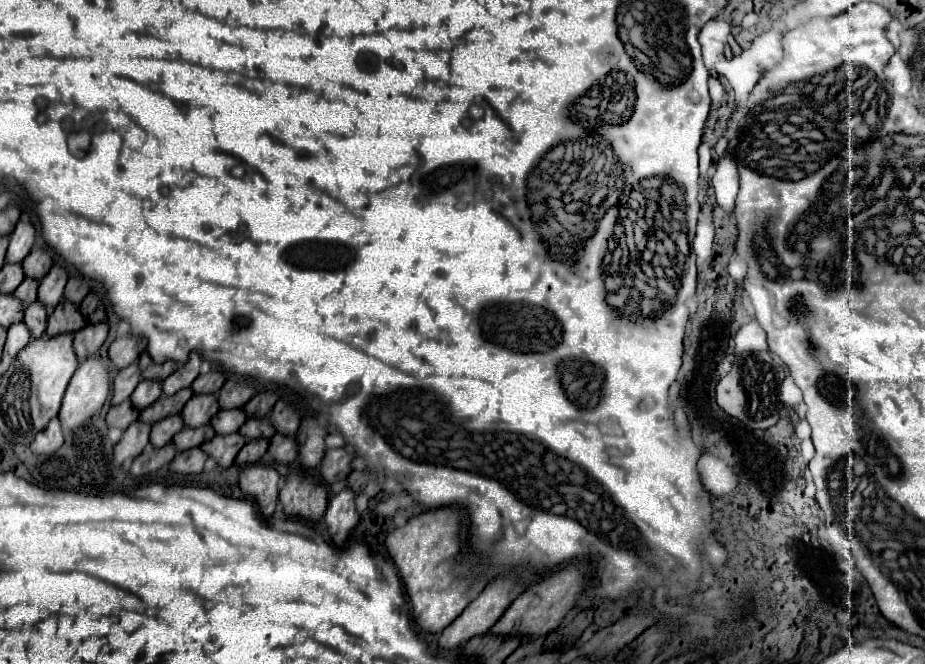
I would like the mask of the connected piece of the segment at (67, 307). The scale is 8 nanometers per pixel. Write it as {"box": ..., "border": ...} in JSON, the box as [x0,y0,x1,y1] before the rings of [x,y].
{"box":[48,300,86,336],"border":[[[62,300],[48,318],[48,334],[56,336],[60,332],[76,332],[86,326],[86,316],[80,312],[80,306],[70,300]]]}

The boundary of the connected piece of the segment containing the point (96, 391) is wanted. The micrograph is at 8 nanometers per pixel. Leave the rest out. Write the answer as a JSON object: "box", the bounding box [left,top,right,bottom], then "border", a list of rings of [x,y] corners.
{"box":[60,356,110,428],"border":[[[90,356],[74,372],[68,390],[62,400],[60,420],[62,428],[78,428],[92,418],[106,402],[110,394],[110,372],[108,366],[98,358]]]}

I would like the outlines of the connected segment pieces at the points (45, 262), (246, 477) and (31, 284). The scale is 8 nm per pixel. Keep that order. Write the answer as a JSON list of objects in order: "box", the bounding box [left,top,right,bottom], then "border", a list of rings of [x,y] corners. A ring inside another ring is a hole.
[{"box":[22,246,52,280],"border":[[[34,246],[32,252],[22,260],[24,264],[24,274],[26,276],[38,276],[38,280],[50,270],[52,266],[52,256],[48,250]]]},{"box":[240,464,280,518],"border":[[[248,464],[240,472],[240,488],[242,488],[242,492],[260,506],[260,512],[266,518],[270,518],[274,508],[276,508],[278,480],[280,480],[280,474],[272,466]]]},{"box":[14,278,40,306],"border":[[[24,278],[24,282],[20,284],[20,288],[16,288],[14,296],[18,296],[24,302],[24,306],[28,306],[38,296],[38,284],[40,282],[36,278]]]}]

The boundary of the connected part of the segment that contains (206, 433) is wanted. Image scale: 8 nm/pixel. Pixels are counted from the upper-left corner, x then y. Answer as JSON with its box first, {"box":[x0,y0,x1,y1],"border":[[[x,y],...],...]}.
{"box":[172,424,216,452],"border":[[[206,424],[206,426],[200,426],[200,428],[184,428],[172,438],[172,442],[176,444],[178,452],[182,452],[182,450],[188,450],[188,448],[200,446],[204,440],[212,438],[214,434],[216,432],[214,432],[212,424]]]}

